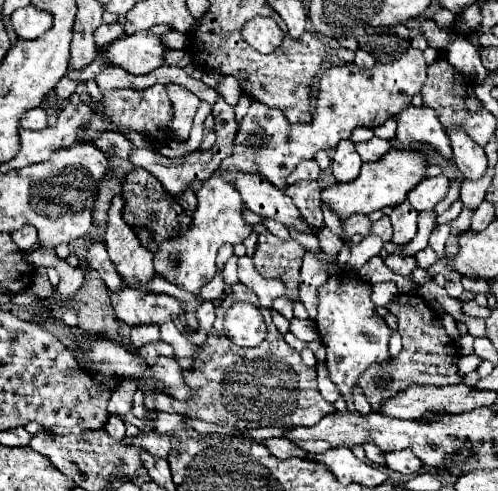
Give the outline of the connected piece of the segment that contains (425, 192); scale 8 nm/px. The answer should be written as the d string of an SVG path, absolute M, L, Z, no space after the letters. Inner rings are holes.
M444 174L434 178L424 178L414 190L408 192L408 200L416 210L434 208L448 192L448 178Z

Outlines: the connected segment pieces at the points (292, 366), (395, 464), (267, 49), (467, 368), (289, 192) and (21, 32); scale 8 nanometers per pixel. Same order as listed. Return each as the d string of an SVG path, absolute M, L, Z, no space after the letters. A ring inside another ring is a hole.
M224 304L216 308L216 320L208 332L200 352L192 356L192 368L184 370L184 380L192 388L190 400L174 400L162 392L144 394L146 410L178 412L214 424L228 424L234 428L290 428L314 426L326 414L334 412L334 404L326 402L316 386L316 370L302 364L300 352L290 348L284 336L268 320L268 336L256 348L238 348L222 334Z
M400 450L394 454L386 454L386 464L390 470L396 470L400 474L414 474L422 468L422 462L416 454L410 454L410 450Z
M252 18L242 28L242 38L262 54L270 54L282 44L282 30L272 18Z
M472 352L472 354L468 354L468 356L464 356L464 358L460 358L460 362L458 362L460 374L468 374L468 372L476 370L476 368L480 366L480 362L482 362L482 358L480 358L480 356L476 356L474 352Z
M296 182L286 188L286 196L294 200L296 208L300 210L300 218L308 226L312 226L314 230L320 230L324 226L318 182Z
M36 6L18 8L12 14L12 26L20 40L34 40L42 36L52 26L52 16L46 10L38 10Z

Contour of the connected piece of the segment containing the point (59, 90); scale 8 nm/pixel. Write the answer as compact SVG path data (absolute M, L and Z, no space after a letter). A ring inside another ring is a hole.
M64 76L64 78L62 78L58 84L56 84L54 92L56 92L56 96L58 96L58 98L62 98L62 100L68 100L68 98L74 94L76 86L78 86L78 82L76 82L76 80L70 80L68 76Z

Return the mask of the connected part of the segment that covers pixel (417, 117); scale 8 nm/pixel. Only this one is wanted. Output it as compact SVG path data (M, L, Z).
M406 106L398 116L398 132L396 138L402 146L410 146L410 142L430 144L436 148L444 158L452 158L450 140L446 136L444 126L440 124L434 110L426 106Z

